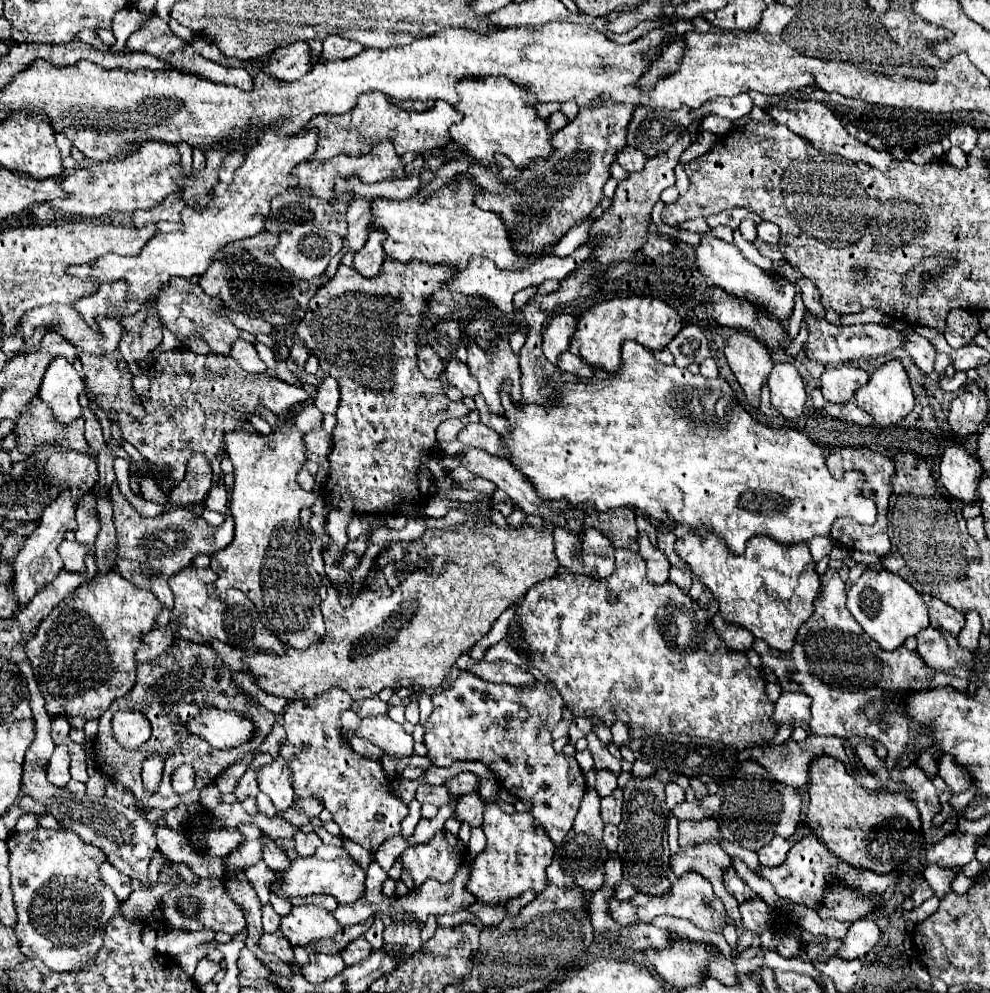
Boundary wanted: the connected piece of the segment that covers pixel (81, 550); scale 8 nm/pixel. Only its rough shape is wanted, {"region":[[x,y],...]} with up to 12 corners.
{"region":[[66,536],[58,546],[64,570],[82,572],[86,548]]}

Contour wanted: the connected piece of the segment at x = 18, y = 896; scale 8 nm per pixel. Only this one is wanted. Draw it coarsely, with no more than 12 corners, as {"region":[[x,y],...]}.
{"region":[[72,830],[8,838],[20,950],[94,962],[118,898]]}

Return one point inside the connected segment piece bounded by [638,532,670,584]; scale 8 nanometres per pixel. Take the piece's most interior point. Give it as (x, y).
(657, 565)

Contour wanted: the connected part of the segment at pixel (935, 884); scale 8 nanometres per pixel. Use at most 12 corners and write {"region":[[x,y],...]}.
{"region":[[928,866],[924,880],[942,898],[960,868]]}

